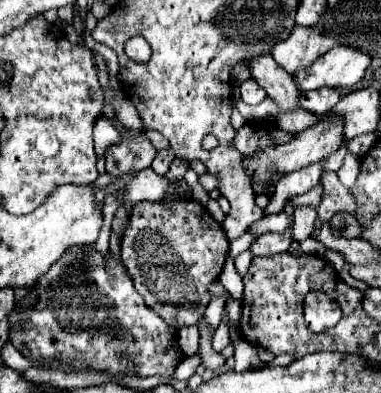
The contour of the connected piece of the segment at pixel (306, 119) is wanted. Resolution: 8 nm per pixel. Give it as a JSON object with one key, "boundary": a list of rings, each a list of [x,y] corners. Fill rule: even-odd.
{"boundary":[[[303,108],[299,110],[291,110],[291,112],[283,112],[277,118],[277,126],[289,134],[297,134],[309,126],[313,126],[315,122],[319,122],[319,118],[315,118],[315,114],[307,114]]]}

